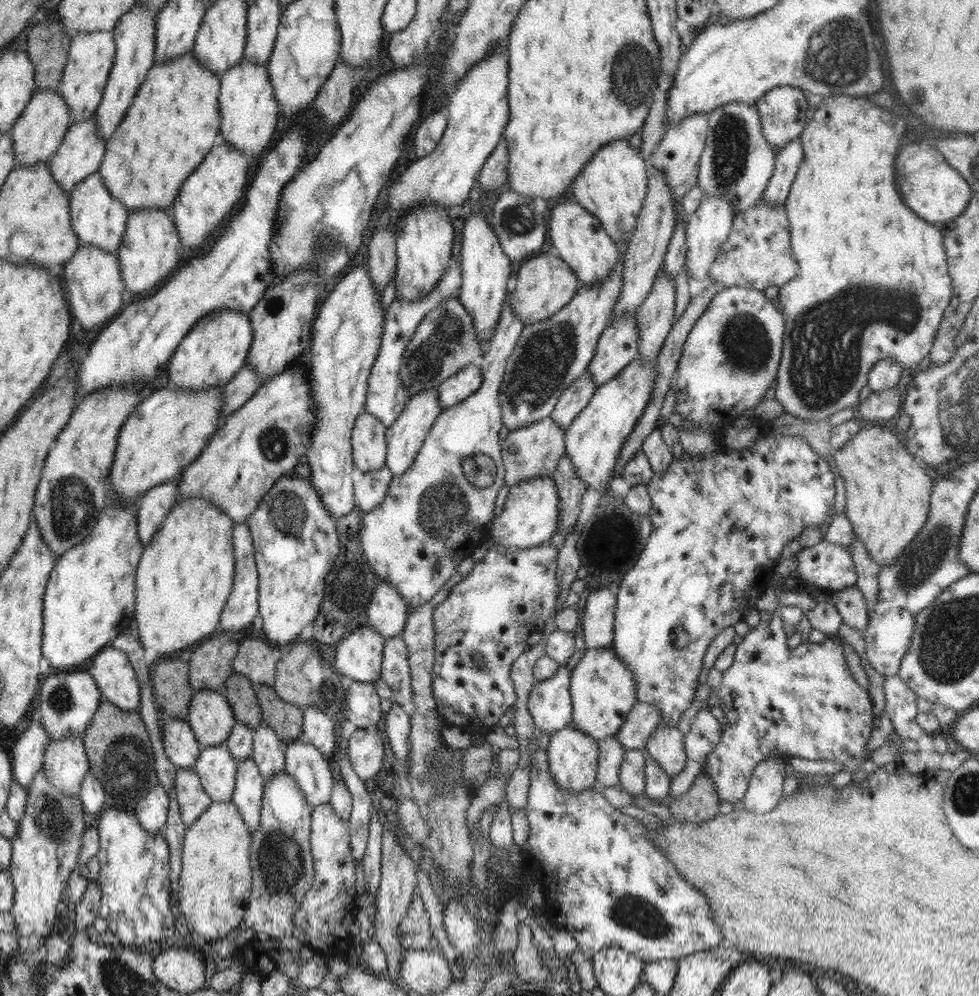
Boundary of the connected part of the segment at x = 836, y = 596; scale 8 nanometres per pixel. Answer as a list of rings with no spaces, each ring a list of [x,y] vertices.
[[[855,584],[827,594],[829,601],[835,604],[836,610],[843,618],[844,624],[860,631],[867,627],[870,610],[862,591]]]

